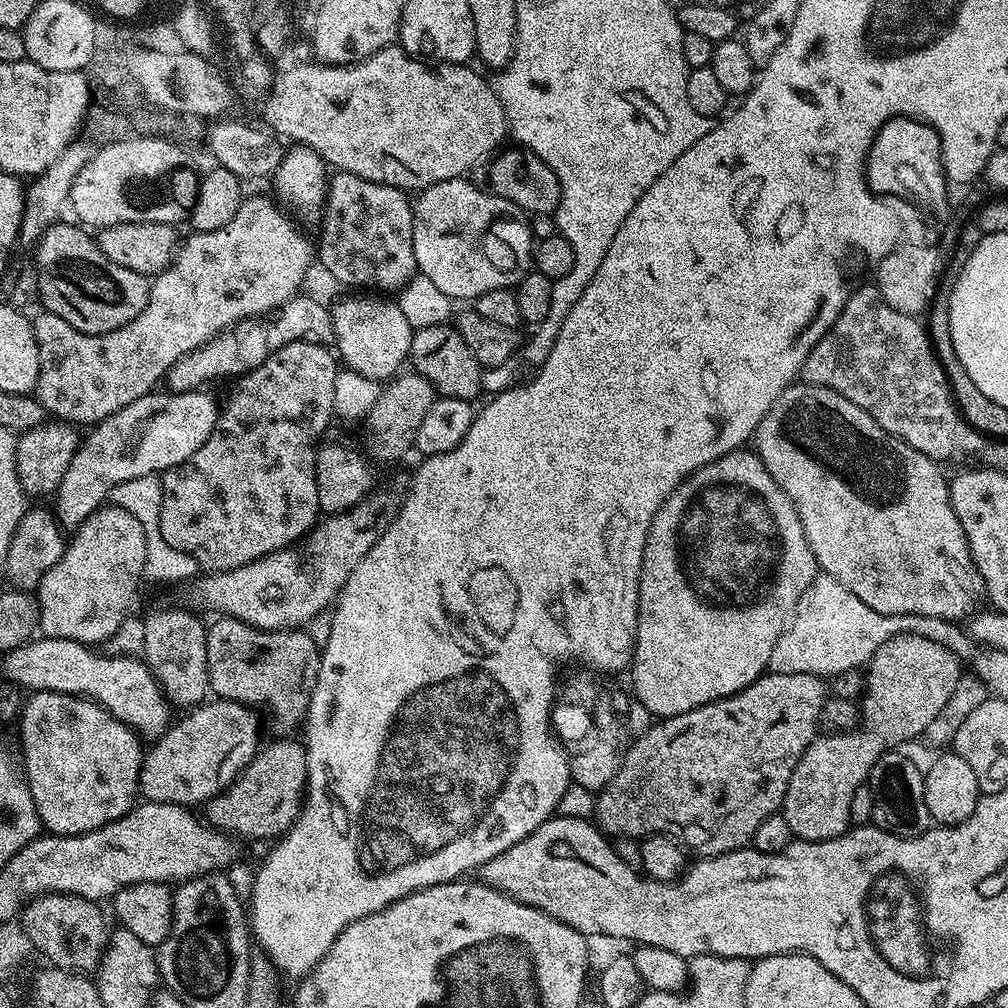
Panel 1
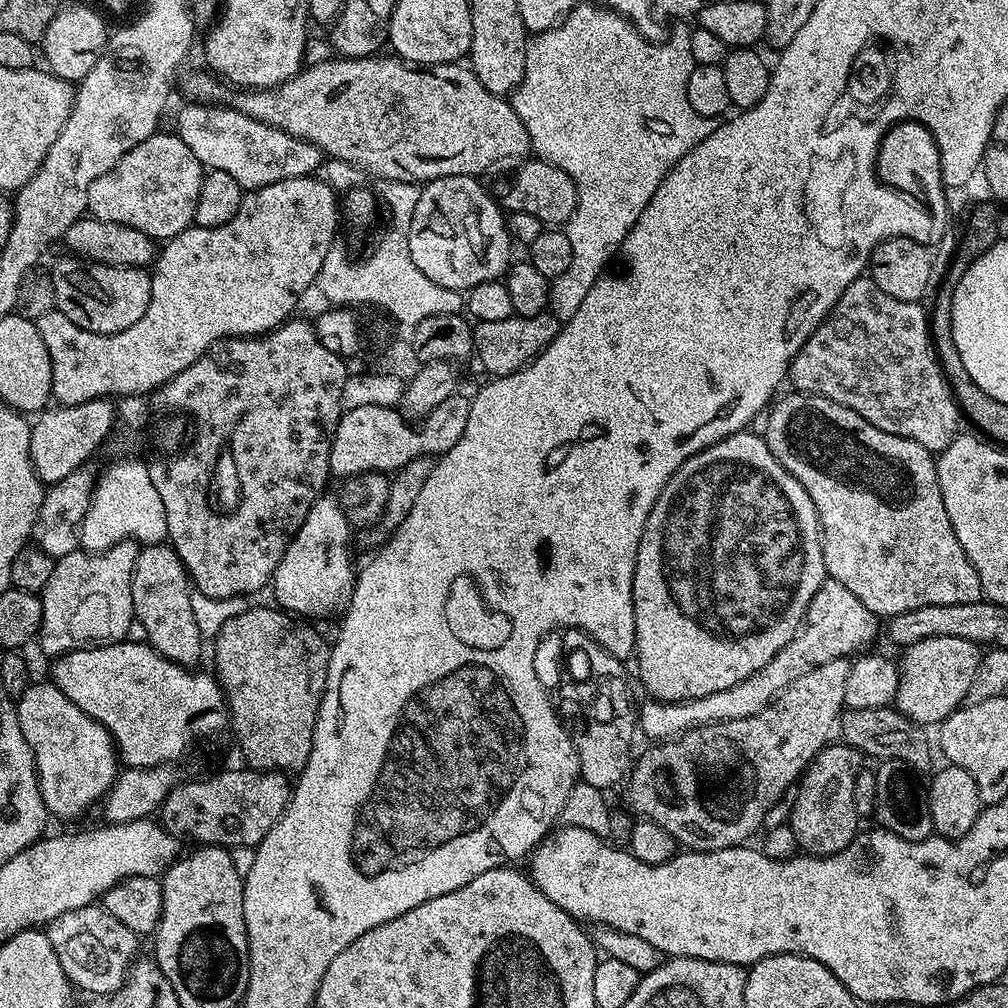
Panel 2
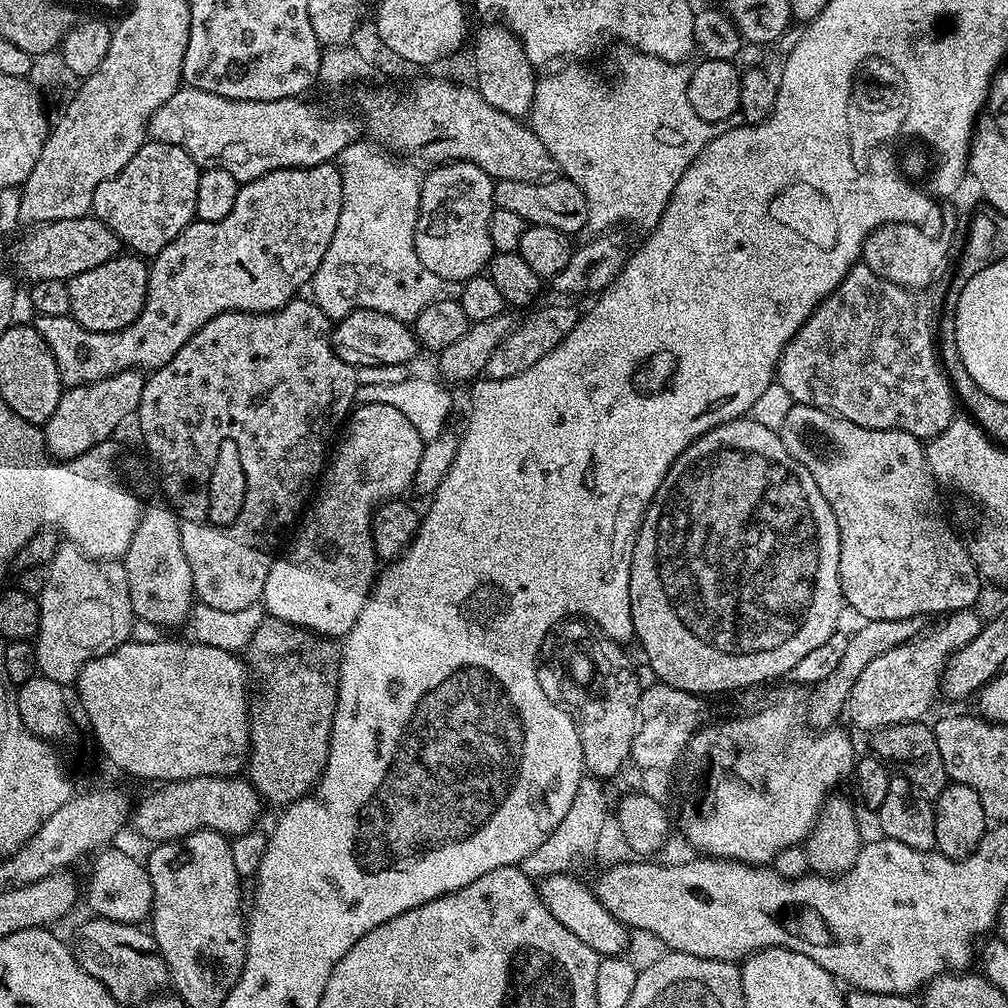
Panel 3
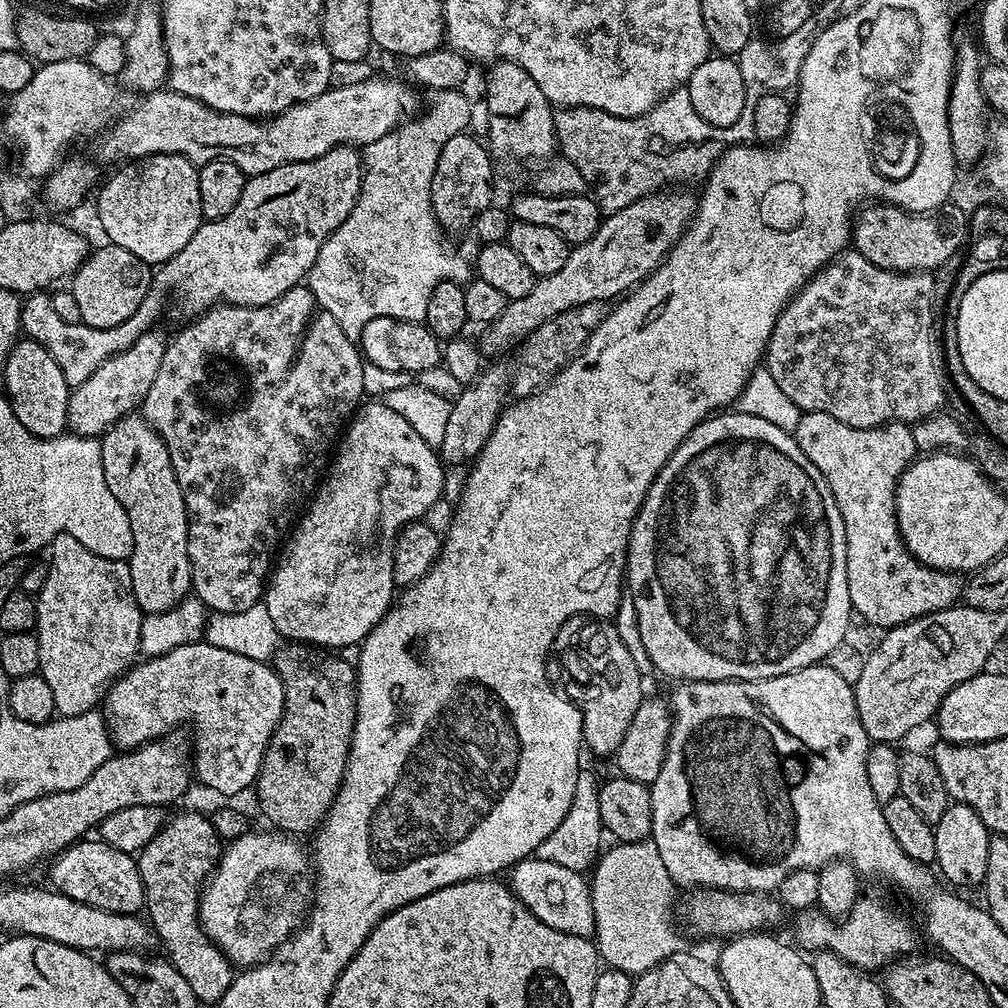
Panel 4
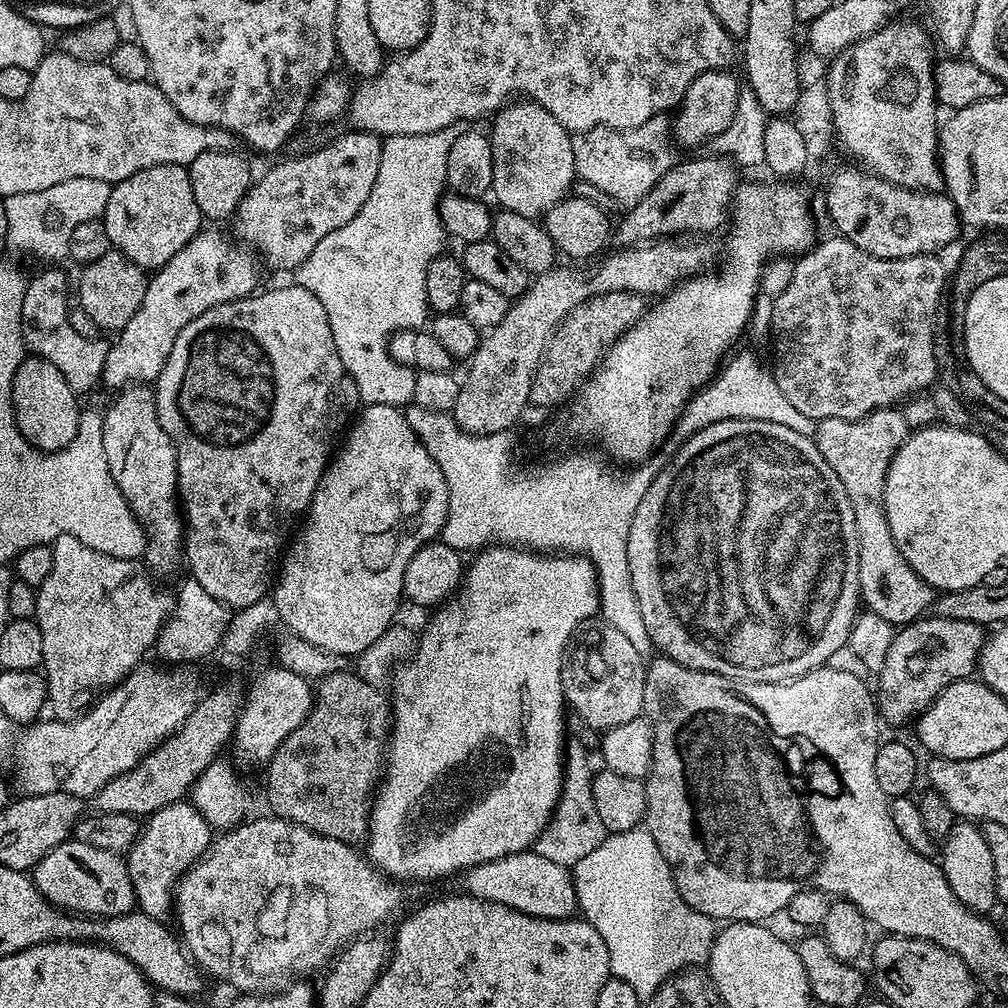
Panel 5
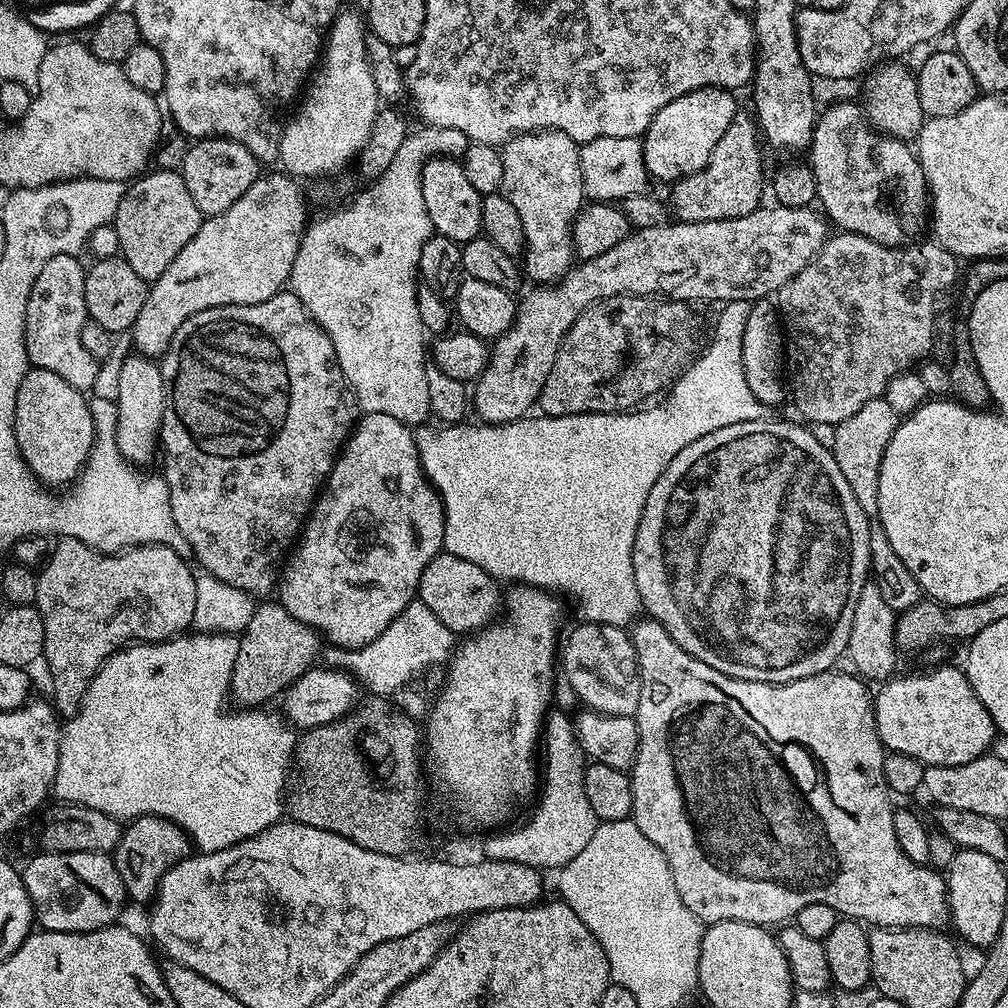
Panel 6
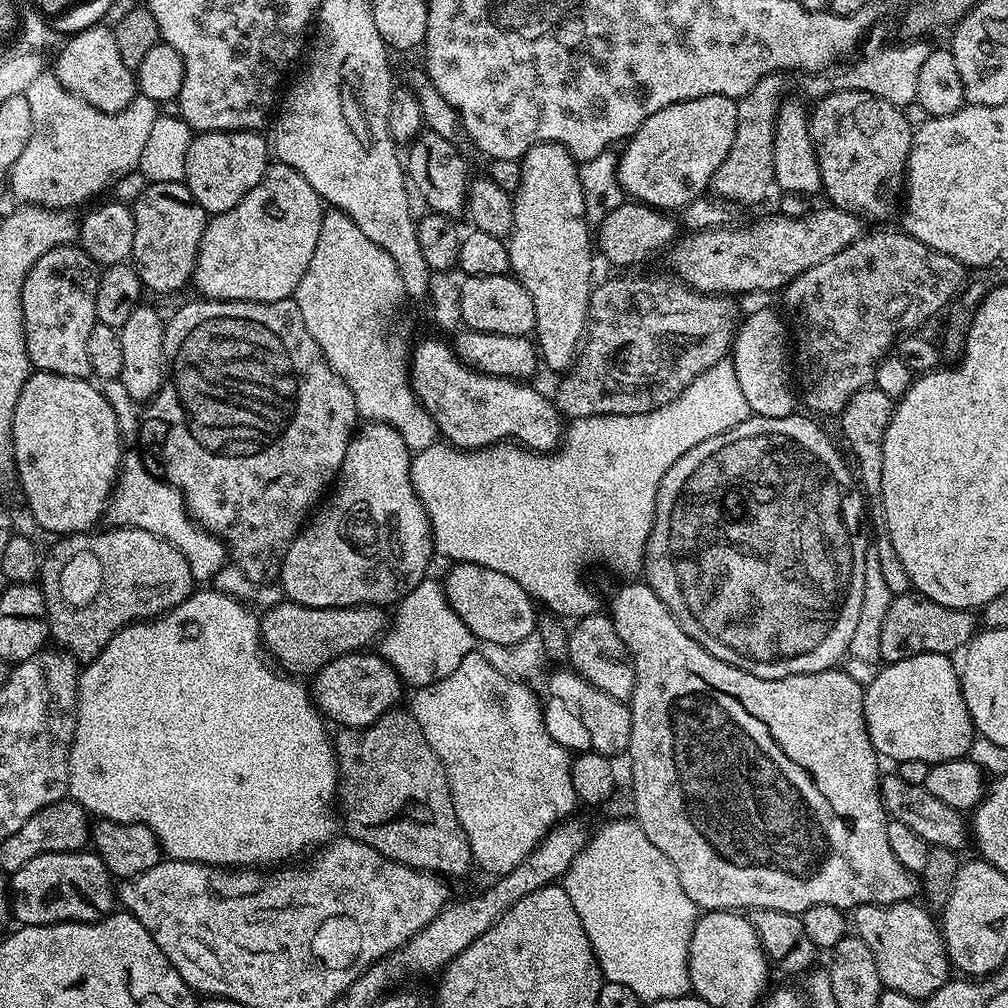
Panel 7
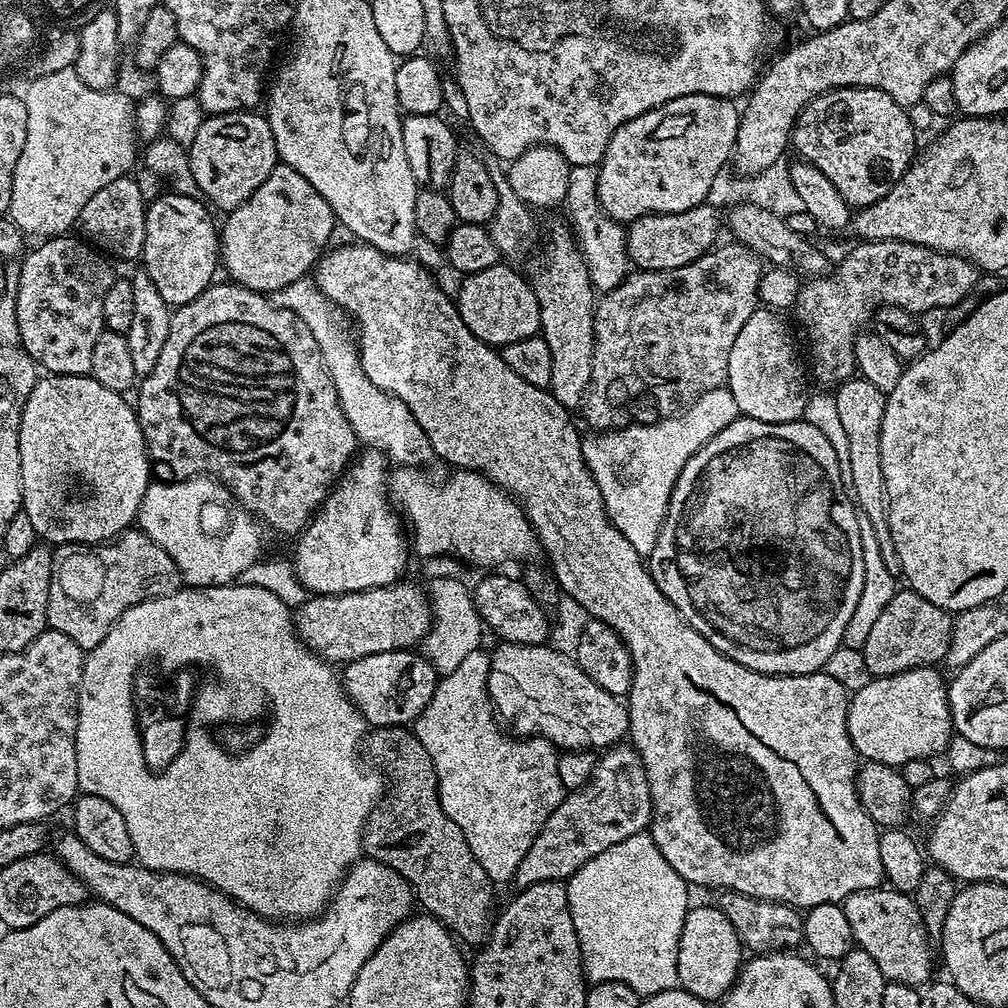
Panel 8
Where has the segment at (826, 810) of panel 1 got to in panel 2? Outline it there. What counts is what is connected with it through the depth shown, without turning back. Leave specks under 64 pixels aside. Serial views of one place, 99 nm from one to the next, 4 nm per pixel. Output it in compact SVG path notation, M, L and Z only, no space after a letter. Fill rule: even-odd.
M922 638L922 642L903 649L902 655L898 660L900 681L894 707L915 724L936 726L967 701L970 682L980 669L982 648L966 642L966 638ZM843 742L829 743L804 769L804 775L795 785L796 797L792 800L792 817L790 823L794 830L794 838L798 838L798 849L810 856L829 856L838 854L838 850L846 850L850 842L858 835L858 817L854 810L854 778L862 770L862 753L857 748L851 748Z

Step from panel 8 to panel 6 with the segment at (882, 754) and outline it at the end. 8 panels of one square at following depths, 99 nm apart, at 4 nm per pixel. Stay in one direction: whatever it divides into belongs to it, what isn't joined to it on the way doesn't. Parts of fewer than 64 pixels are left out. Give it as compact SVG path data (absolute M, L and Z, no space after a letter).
M944 664L933 672L924 672L919 676L912 672L909 676L893 675L891 679L879 685L880 693L874 696L876 710L876 729L880 740L888 752L901 752L918 758L926 766L962 766L974 762L991 749L998 731L989 710L975 696L968 684L965 673L958 667Z

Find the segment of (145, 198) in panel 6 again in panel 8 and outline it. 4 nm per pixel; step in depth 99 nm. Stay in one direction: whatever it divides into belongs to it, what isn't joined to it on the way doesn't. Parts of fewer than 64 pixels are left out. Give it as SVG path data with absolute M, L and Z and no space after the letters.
M171 190L147 201L142 268L170 306L194 302L194 298L217 279L216 268L218 272L221 263L220 234L217 221L216 224L212 221L211 214L203 199Z

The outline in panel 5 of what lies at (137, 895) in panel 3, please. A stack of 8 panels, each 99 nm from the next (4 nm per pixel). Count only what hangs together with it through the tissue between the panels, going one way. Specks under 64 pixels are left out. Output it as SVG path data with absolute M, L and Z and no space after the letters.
M75 838L50 850L50 854L36 864L34 883L53 906L73 914L103 918L121 916L136 908L127 859L121 853L98 850L98 846L90 846Z

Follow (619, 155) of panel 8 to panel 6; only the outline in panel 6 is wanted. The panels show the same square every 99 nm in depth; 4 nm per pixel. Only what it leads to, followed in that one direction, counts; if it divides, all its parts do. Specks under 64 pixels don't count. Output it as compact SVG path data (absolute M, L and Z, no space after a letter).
M699 88L682 98L674 98L650 122L648 131L642 137L644 165L653 181L675 182L690 174L698 174L710 162L714 150L732 121L737 119L736 100L726 88Z

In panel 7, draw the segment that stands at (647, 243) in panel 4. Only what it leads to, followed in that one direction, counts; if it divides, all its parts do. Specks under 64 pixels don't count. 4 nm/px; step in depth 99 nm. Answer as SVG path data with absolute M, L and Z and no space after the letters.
M780 74L763 76L744 96L736 100L738 118L734 142L730 146L730 154L718 166L712 176L711 191L721 201L731 202L737 206L743 204L760 204L774 188L774 130L776 115L785 99L784 79Z

